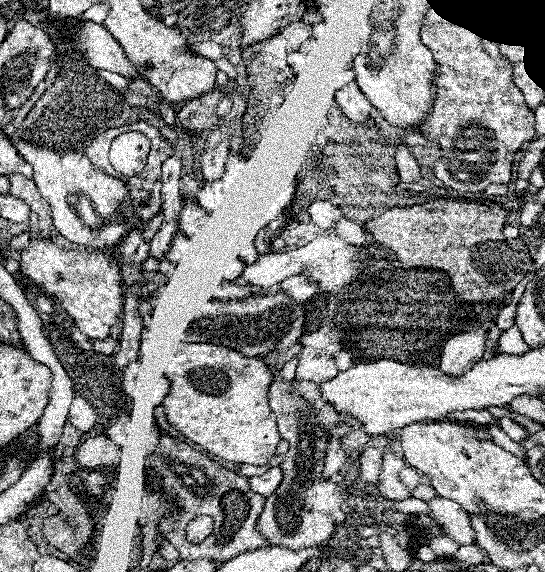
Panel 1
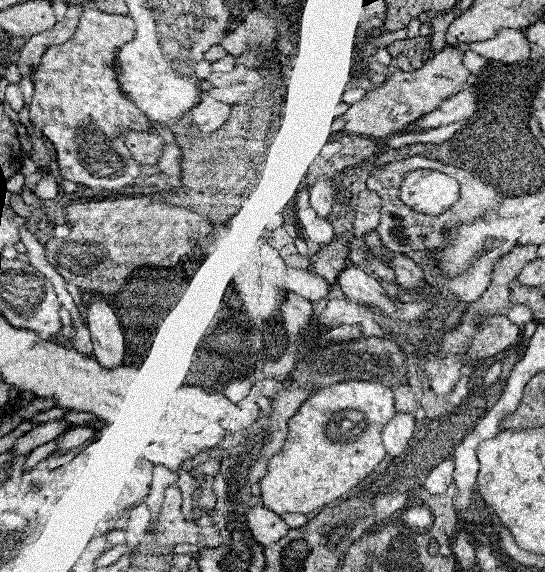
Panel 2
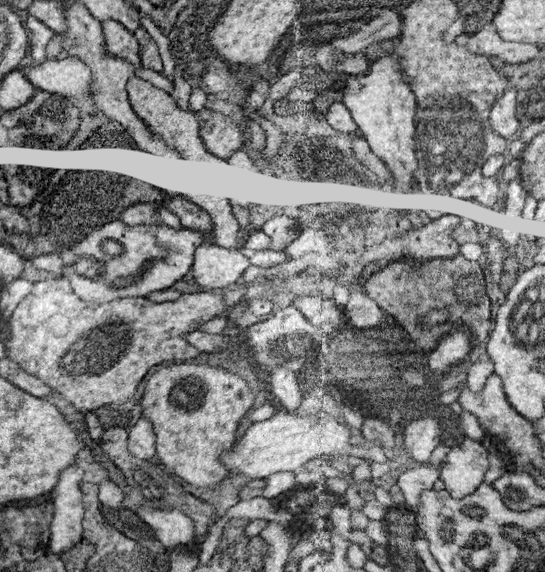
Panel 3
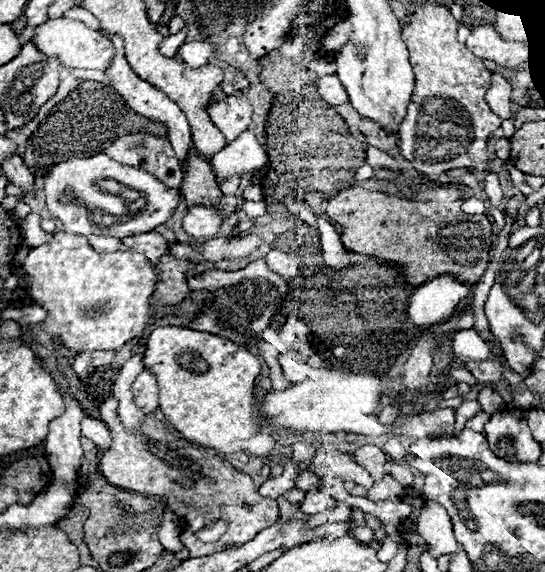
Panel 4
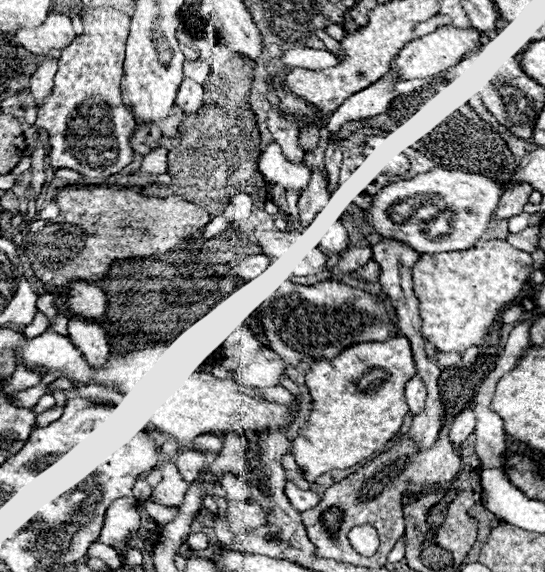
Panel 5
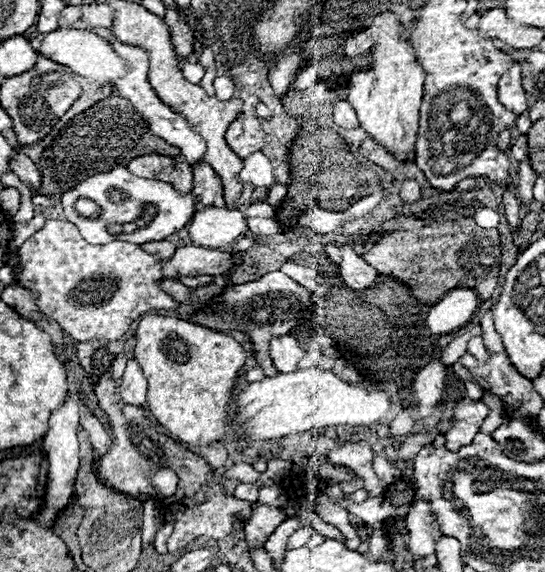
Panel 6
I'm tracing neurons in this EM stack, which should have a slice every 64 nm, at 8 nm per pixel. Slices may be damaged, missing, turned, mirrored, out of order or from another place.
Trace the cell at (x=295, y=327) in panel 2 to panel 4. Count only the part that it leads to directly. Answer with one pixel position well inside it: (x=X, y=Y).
(x=287, y=266)

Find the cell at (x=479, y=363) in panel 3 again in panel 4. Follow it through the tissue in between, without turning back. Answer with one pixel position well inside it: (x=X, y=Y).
(x=467, y=346)

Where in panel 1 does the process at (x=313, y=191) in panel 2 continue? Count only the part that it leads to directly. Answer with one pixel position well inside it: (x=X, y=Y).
(x=213, y=160)

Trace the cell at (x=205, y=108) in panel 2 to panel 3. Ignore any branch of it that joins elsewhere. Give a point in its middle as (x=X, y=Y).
(x=341, y=120)

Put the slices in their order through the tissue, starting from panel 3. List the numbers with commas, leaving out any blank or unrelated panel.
3, 6, 4, 5, 1, 2

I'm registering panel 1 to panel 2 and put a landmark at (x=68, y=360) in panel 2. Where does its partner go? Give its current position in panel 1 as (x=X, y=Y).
(x=512, y=365)

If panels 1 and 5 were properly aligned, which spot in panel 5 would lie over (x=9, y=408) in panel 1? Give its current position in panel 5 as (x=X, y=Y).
(x=534, y=414)

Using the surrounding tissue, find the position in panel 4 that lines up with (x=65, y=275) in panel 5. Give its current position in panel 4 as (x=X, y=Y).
(x=455, y=272)

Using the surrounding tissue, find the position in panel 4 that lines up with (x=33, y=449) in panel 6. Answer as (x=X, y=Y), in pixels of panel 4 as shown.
(x=34, y=453)

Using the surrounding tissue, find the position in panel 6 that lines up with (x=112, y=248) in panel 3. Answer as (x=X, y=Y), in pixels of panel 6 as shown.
(x=116, y=197)

